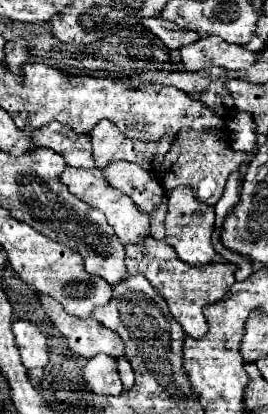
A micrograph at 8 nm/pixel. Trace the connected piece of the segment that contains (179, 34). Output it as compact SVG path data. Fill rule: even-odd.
M159 16L155 18L143 18L141 24L153 32L157 38L161 38L165 42L165 46L169 50L177 50L181 46L187 46L195 40L199 40L199 34L197 32L191 32L191 30L185 30L185 28L179 28L177 24L171 24Z

